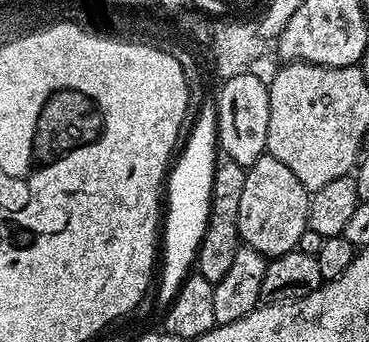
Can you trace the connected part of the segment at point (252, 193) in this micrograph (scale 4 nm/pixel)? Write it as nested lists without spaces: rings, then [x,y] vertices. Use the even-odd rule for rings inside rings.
[[[263,155],[256,159],[256,163],[252,163],[246,169],[246,178],[244,179],[244,191],[240,191],[240,215],[238,216],[238,240],[247,249],[255,249],[264,258],[273,259],[291,253],[297,249],[300,243],[300,235],[304,235],[306,224],[308,223],[308,203],[310,202],[311,190],[304,187],[304,183],[300,183],[300,179],[296,179],[296,175],[292,175],[292,171],[288,171],[288,167],[284,167],[284,163],[280,163],[280,159],[269,155]]]

